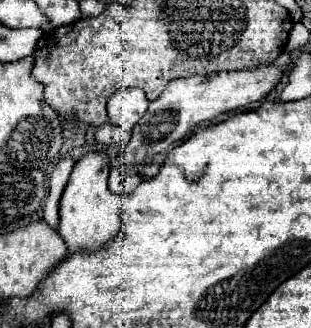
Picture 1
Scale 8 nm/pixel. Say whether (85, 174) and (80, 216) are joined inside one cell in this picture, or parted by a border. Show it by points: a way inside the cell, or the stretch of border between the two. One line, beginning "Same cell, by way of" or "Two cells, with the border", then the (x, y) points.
Same cell, by way of (80, 195)

